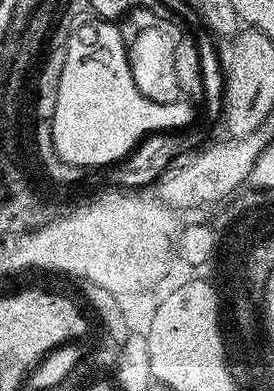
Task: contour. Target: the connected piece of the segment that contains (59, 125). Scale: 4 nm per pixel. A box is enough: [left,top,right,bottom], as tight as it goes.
[50,20,195,168]

